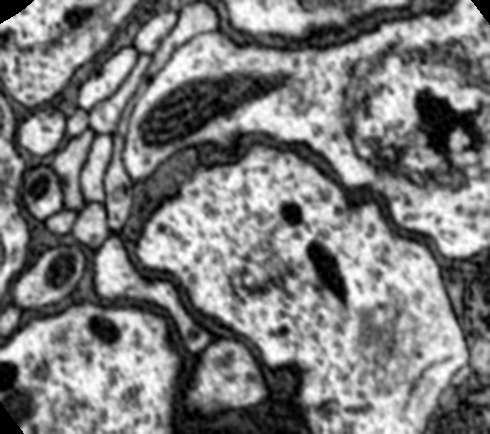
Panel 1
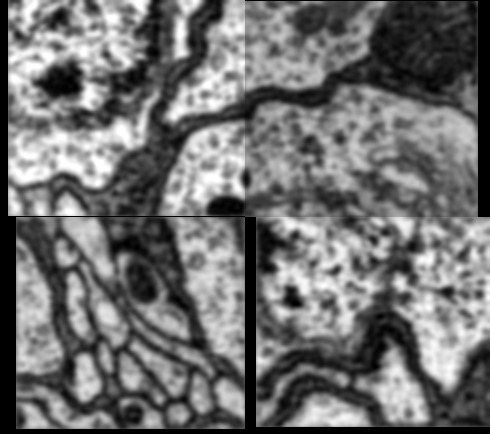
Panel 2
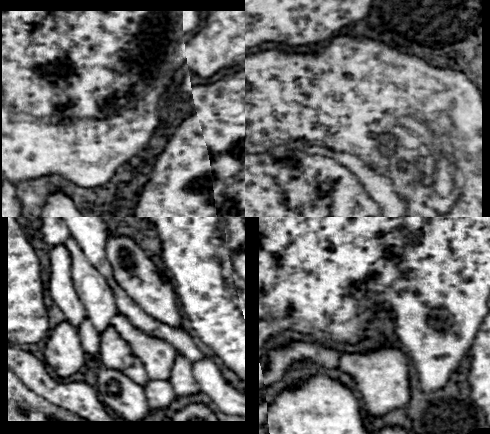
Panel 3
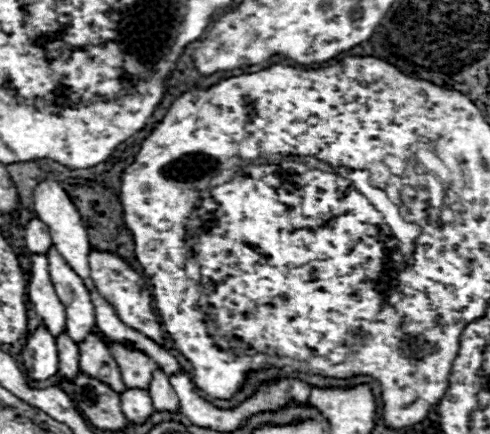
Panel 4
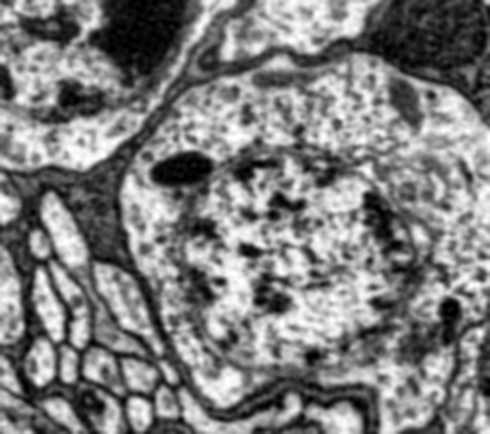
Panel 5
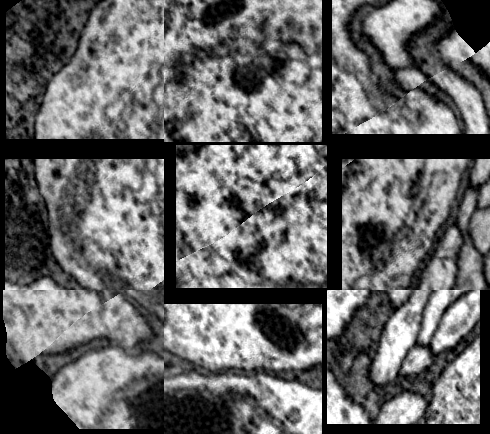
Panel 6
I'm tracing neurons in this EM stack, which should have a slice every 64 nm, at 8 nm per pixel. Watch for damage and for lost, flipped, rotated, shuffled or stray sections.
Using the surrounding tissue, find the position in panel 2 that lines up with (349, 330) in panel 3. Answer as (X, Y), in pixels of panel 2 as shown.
(361, 359)

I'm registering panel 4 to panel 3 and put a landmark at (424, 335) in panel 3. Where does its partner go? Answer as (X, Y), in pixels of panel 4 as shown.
(399, 363)

